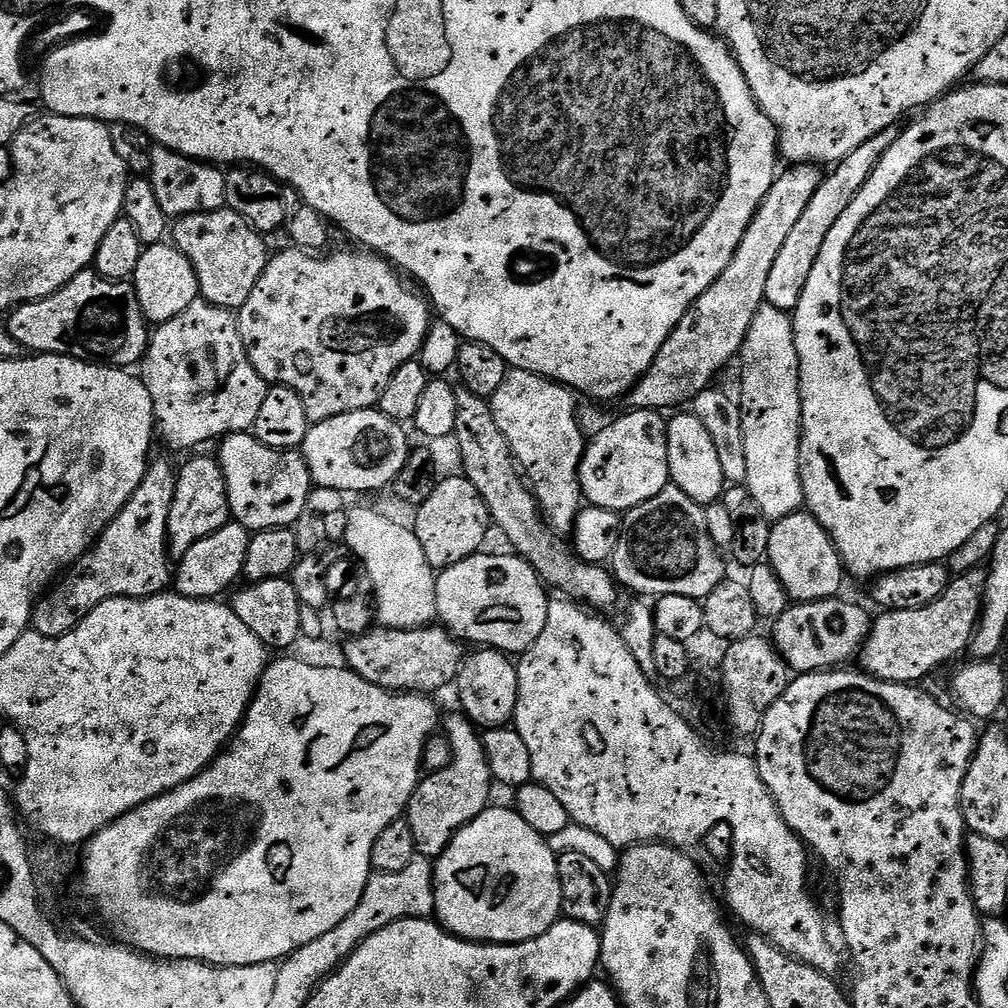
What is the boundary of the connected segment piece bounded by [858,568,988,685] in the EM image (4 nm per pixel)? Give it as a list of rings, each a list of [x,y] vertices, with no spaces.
[[[975,568],[972,572],[967,572],[955,577],[948,589],[930,606],[922,606],[918,610],[884,610],[872,621],[872,628],[868,632],[868,637],[864,640],[864,647],[858,653],[859,667],[868,675],[894,682],[895,684],[915,684],[919,685],[920,680],[927,678],[931,672],[939,670],[943,664],[951,662],[955,656],[960,656],[963,652],[969,651],[972,643],[972,636],[976,633],[976,627],[980,624],[980,613],[984,610],[984,591],[988,573],[984,568]]]

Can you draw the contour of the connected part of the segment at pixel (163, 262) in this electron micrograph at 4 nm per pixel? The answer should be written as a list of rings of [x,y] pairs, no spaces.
[[[171,242],[150,244],[145,247],[142,258],[138,258],[138,270],[134,283],[144,317],[152,326],[170,322],[170,318],[178,318],[178,314],[182,314],[182,310],[186,310],[190,306],[190,302],[194,302],[200,296],[200,279],[196,276],[196,267],[192,264],[192,260]]]

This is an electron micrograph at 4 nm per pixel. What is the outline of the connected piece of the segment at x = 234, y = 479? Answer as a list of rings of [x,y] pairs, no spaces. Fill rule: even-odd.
[[[233,432],[219,441],[218,459],[226,478],[232,520],[255,534],[271,528],[292,528],[314,487],[303,455],[271,448],[247,432]]]

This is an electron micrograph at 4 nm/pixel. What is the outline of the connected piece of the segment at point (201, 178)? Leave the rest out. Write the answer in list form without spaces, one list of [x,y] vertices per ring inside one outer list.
[[[154,147],[154,158],[150,158],[150,170],[146,179],[154,186],[162,210],[170,218],[179,218],[199,212],[217,212],[225,207],[226,175],[217,165],[203,160],[191,160],[169,148]]]

